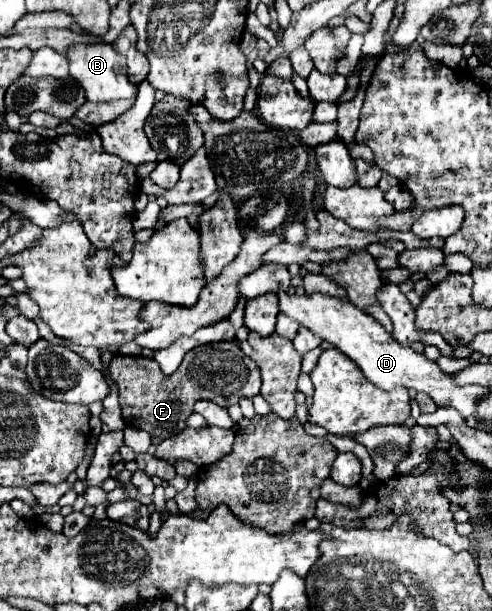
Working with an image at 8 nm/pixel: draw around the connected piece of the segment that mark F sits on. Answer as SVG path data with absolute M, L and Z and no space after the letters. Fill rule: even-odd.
M208 343L186 353L182 367L174 375L162 375L158 363L148 357L124 357L116 355L108 367L102 367L100 351L96 347L78 347L76 353L86 357L88 363L98 367L106 377L110 377L118 387L122 417L126 425L144 429L152 435L152 443L160 443L186 427L194 403L208 399L220 407L230 407L242 397L252 399L260 393L260 371L256 363L242 353L238 343Z

